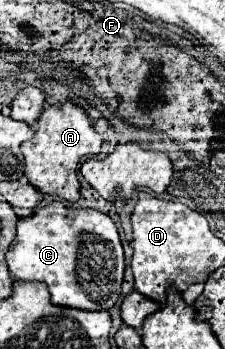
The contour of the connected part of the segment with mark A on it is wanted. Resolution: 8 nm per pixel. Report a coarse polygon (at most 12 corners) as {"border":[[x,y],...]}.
{"border":[[80,106],[46,108],[22,144],[38,192],[80,198],[82,158],[102,140]]}

